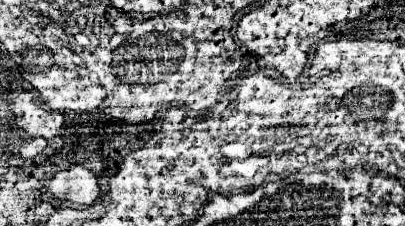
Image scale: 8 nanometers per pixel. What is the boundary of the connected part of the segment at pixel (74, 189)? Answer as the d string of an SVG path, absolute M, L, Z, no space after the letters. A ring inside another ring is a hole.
M75 165L55 173L49 189L57 199L73 201L79 205L93 205L99 199L97 177L83 165Z

